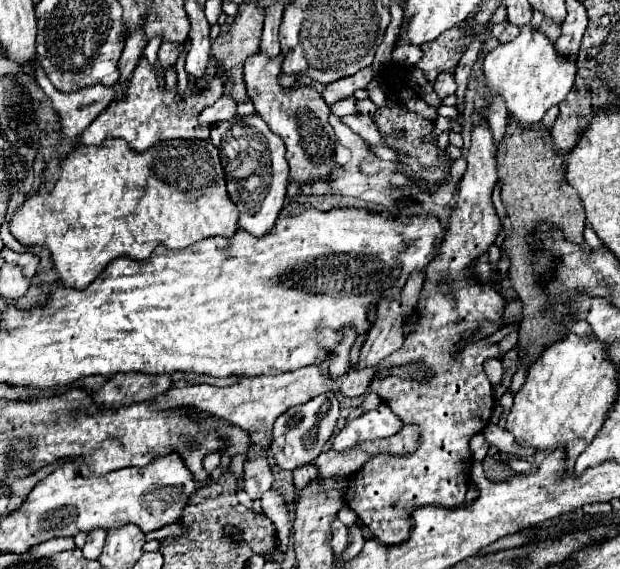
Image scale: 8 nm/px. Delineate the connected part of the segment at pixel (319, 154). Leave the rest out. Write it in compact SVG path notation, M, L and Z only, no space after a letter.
M263 51L251 55L245 63L245 85L247 93L255 103L257 113L269 125L269 129L279 135L287 145L287 161L291 167L291 181L329 181L335 169L335 133L327 121L331 109L323 97L309 85L297 85L283 89L279 85L279 67L283 65L283 55L271 59Z

